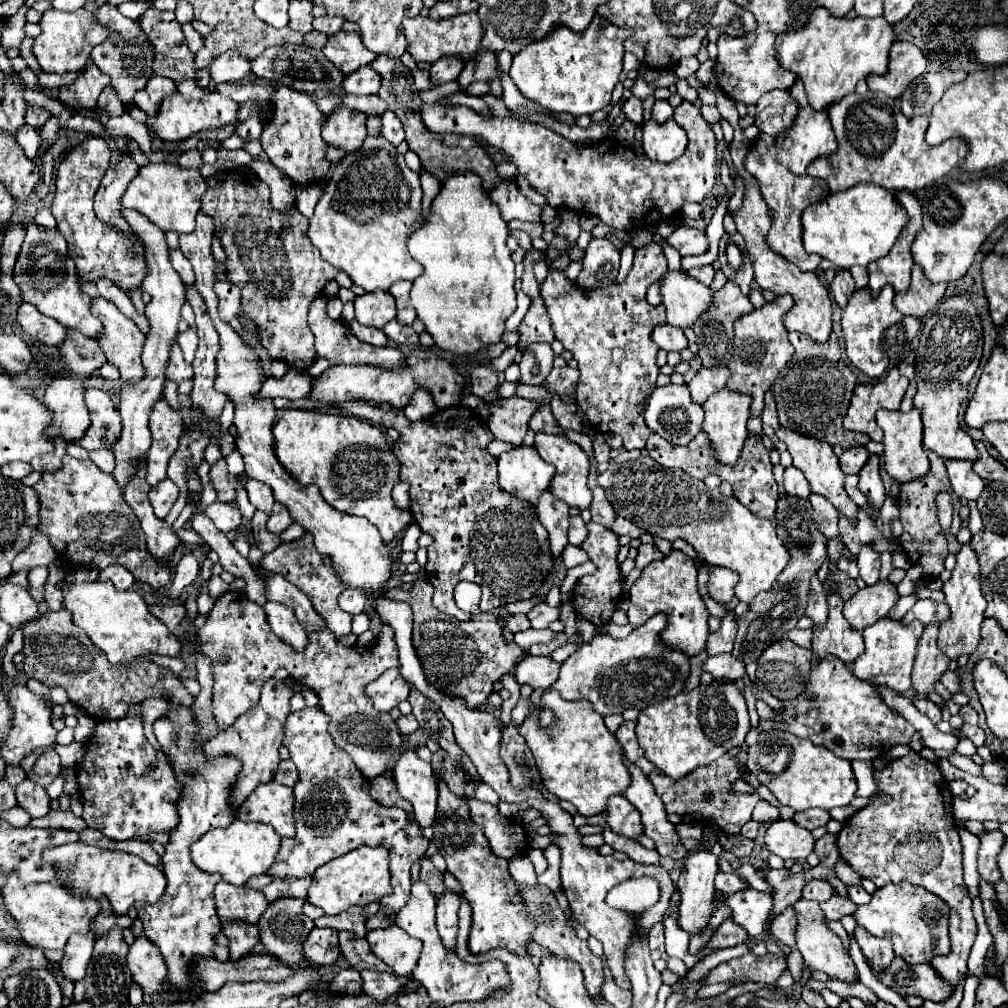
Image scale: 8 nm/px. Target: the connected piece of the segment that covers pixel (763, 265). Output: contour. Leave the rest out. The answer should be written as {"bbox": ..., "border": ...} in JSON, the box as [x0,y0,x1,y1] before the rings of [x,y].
{"bbox":[732,180,832,342],"border":[[[744,180],[744,200],[742,200],[742,208],[732,212],[734,222],[738,232],[744,236],[746,242],[746,252],[748,258],[754,264],[754,278],[758,282],[760,288],[764,290],[772,290],[778,296],[782,294],[790,294],[794,298],[794,306],[792,310],[788,310],[784,314],[784,326],[788,330],[798,330],[802,334],[808,334],[812,340],[816,342],[826,342],[826,338],[832,332],[832,304],[830,304],[830,296],[828,290],[820,284],[816,274],[798,270],[794,264],[790,264],[786,258],[782,258],[780,254],[776,254],[768,244],[766,244],[766,232],[770,230],[770,216],[766,212],[766,202],[760,196],[760,188],[758,188],[758,180]]]}

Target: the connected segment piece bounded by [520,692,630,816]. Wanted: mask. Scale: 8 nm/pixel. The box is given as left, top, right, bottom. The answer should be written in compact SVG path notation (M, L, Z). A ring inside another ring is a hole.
M558 692L542 696L542 704L554 710L558 724L554 724L554 728L538 728L538 722L528 716L520 728L520 736L536 758L546 790L556 794L560 800L572 802L582 816L604 812L608 798L622 794L630 786L630 772L624 764L618 740L614 740L614 734L606 728L604 718L594 712L592 704L566 702Z

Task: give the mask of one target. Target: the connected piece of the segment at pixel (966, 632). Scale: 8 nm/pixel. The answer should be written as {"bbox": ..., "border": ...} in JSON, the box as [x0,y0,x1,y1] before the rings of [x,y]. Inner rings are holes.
{"bbox":[938,544,986,660],"border":[[[968,544],[962,546],[962,550],[956,554],[956,566],[952,570],[952,578],[944,584],[944,594],[946,594],[946,604],[950,608],[950,620],[940,626],[940,636],[938,636],[938,648],[950,658],[958,660],[964,654],[972,654],[978,644],[980,644],[980,626],[984,620],[984,610],[986,610],[986,598],[980,590],[980,568],[974,556],[974,550],[970,550]]]}

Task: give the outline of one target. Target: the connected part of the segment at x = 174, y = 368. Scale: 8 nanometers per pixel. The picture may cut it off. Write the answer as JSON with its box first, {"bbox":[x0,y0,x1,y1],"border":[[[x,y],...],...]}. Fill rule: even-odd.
{"bbox":[166,344,192,382],"border":[[[174,344],[172,354],[170,354],[170,364],[166,370],[166,378],[174,380],[174,382],[182,382],[182,380],[190,380],[192,378],[192,364],[184,362],[182,358],[182,350],[178,344]]]}

